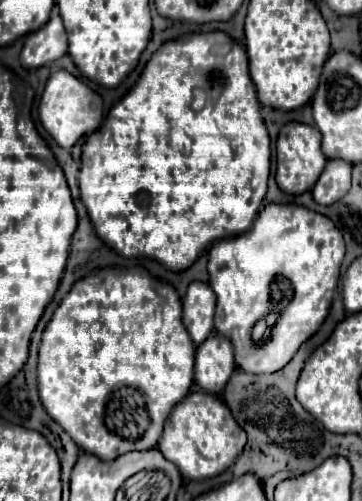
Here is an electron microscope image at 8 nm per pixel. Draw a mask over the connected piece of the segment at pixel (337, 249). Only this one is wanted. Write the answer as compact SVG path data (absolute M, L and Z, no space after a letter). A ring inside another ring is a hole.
M269 203L259 213L251 231L213 243L207 269L209 285L217 295L215 329L231 341L239 369L251 374L275 373L291 361L301 343L305 343L325 321L343 257L345 243L331 219L301 205ZM275 279L289 281L293 299L279 313L267 343L255 346L251 331L263 315L271 313L269 293Z

